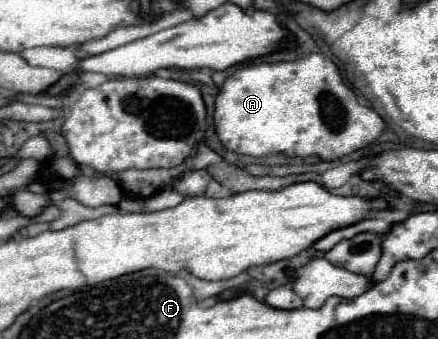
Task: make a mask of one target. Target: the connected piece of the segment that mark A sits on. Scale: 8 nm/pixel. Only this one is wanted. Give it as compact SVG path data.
M316 52L294 62L248 64L228 76L216 96L214 130L224 148L238 154L318 156L332 162L374 142L384 130L384 120L358 104L334 62Z

